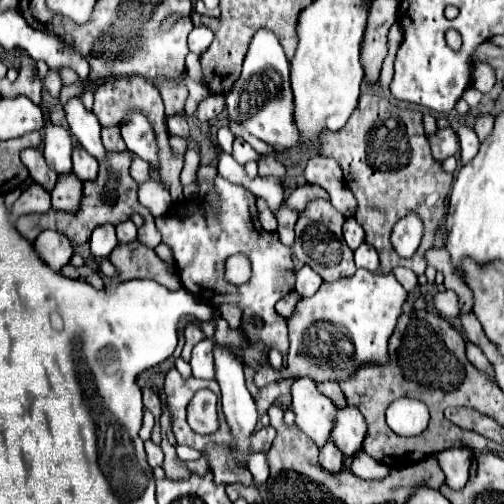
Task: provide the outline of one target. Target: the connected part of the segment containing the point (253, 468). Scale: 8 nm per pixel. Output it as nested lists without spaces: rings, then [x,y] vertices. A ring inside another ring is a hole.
[[[265,452],[250,454],[246,466],[248,466],[248,470],[252,472],[252,476],[254,476],[254,480],[258,484],[264,484],[266,482],[266,478],[268,478],[268,460]]]

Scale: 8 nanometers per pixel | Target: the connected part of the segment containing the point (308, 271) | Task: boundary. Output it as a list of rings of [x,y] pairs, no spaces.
[[[302,266],[298,272],[296,272],[296,292],[300,296],[312,296],[316,294],[316,290],[320,288],[322,284],[322,278],[308,266]]]

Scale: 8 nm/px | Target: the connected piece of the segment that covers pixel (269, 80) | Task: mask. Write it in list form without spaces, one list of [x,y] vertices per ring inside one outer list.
[[[258,30],[252,38],[250,50],[244,60],[242,74],[234,88],[224,96],[228,118],[240,122],[240,126],[262,142],[270,144],[278,152],[292,150],[298,142],[298,128],[294,124],[294,96],[290,88],[290,64],[278,38],[268,30]]]

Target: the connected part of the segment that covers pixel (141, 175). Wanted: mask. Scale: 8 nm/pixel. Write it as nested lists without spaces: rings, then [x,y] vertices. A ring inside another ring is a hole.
[[[132,154],[134,158],[132,158],[132,166],[130,166],[130,174],[138,180],[138,182],[144,182],[146,178],[148,178],[148,164],[140,158],[140,156],[136,156],[136,154]]]

